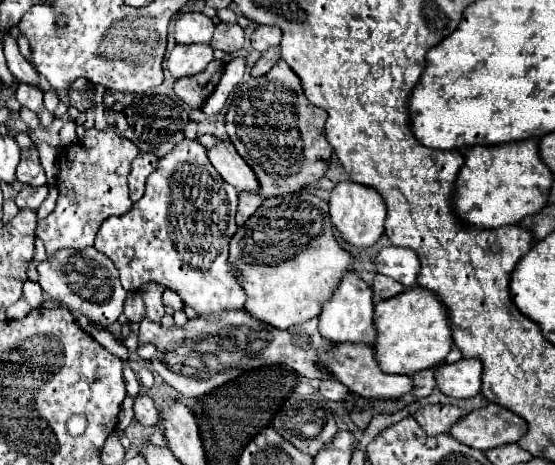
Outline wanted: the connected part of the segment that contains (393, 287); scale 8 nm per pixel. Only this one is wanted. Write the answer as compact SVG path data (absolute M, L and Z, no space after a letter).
M376 275L376 277L374 277L374 287L372 287L372 289L374 289L376 297L380 297L380 299L390 299L390 297L402 293L402 291L404 291L404 285L398 283L398 281L394 281L392 277Z

